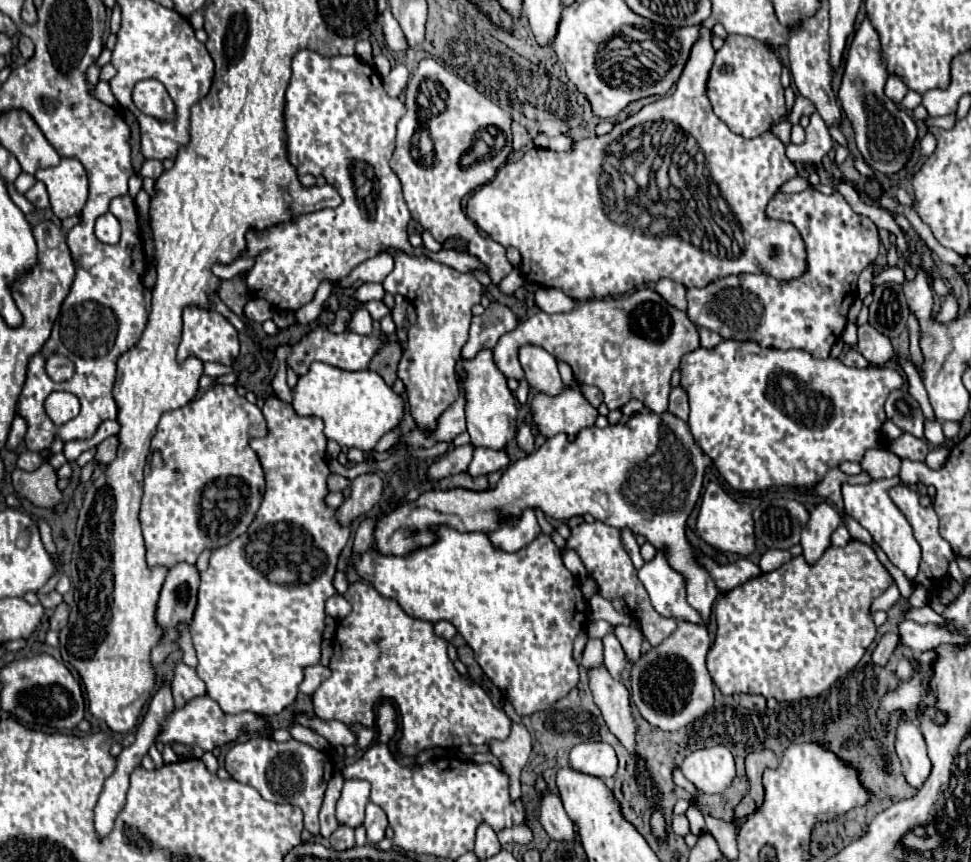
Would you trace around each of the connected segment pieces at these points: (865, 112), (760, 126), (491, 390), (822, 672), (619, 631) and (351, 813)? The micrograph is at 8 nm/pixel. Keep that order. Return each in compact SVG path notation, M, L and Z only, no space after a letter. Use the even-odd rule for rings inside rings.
M865 19L857 29L853 43L849 47L849 57L845 63L845 73L839 89L839 99L849 121L853 123L857 147L863 159L869 163L871 169L885 175L893 175L899 169L903 169L903 165L911 157L915 139L917 139L917 127L911 115L903 107L895 105L891 99L885 97L883 85L887 77L889 75L881 59L879 35L875 27L869 23L869 19Z
M729 35L717 51L709 75L709 99L715 115L741 137L759 137L785 117L785 97L781 87L781 61L763 43L743 35Z
M483 349L471 361L459 361L457 371L465 371L467 379L461 381L467 399L467 431L475 447L489 447L503 451L517 435L517 403L511 395L503 373L497 369L491 351Z
M849 541L845 547L829 547L823 557L815 563L815 565L807 565L803 557L795 557L789 563L785 563L783 567L779 567L777 571L771 573L761 573L759 577L753 577L749 581L745 581L743 585L727 591L725 595L719 597L717 605L715 605L715 621L717 621L717 631L715 631L715 643L707 653L707 671L713 679L713 685L719 687L719 691L723 695L735 695L735 693L757 693L763 697L775 697L777 701L799 701L799 699L809 699L815 695L821 695L823 691L827 691L841 675L845 675L847 671L851 671L863 657L865 649L871 645L871 641L875 639L875 625L873 625L873 617L869 613L869 607L873 603L875 597L879 597L889 585L893 585L893 577L887 573L887 569L879 563L875 551L861 543L861 541Z
M617 625L615 635L617 635L619 643L623 645L629 661L635 663L641 655L641 633L631 625Z
M359 779L345 781L345 787L337 801L339 825L347 825L351 829L357 829L359 825L363 825L365 805L369 803L369 789L371 785L367 781L359 781Z

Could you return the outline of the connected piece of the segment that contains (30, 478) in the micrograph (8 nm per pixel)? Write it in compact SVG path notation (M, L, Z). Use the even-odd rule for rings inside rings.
M47 461L35 471L15 469L11 479L15 491L23 499L31 501L35 507L53 509L61 503L61 491L57 489L57 473Z

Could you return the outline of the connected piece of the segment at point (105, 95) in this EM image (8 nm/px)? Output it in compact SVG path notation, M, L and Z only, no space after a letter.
M105 81L97 83L97 85L91 89L91 95L95 95L95 99L99 99L101 103L107 103L109 107L119 107L119 105L117 105L117 99L115 99L113 93L111 93L109 83L105 83Z

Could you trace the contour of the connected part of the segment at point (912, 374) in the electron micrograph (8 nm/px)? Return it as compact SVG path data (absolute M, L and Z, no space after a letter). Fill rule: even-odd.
M909 359L903 361L901 367L903 367L905 377L907 377L907 383L909 383L909 393L919 401L925 419L927 419L927 421L933 421L933 419L935 419L935 413L933 413L933 407L931 407L931 403L929 403L929 399L927 399L927 391L925 391L925 387L923 387L923 381L921 381L919 373L915 371L915 367L913 367L913 363L911 363Z

